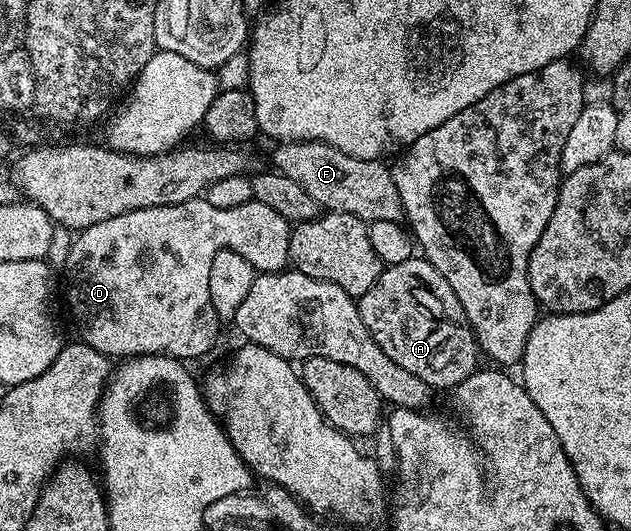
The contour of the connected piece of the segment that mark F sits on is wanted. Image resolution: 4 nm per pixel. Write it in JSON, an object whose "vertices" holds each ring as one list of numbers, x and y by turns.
{"vertices":[[283,142,273,148,273,169,288,176,288,180,296,180,323,211,356,216,367,224,376,220,403,221,394,171,387,163,385,166,385,161,348,156,327,142]]}

